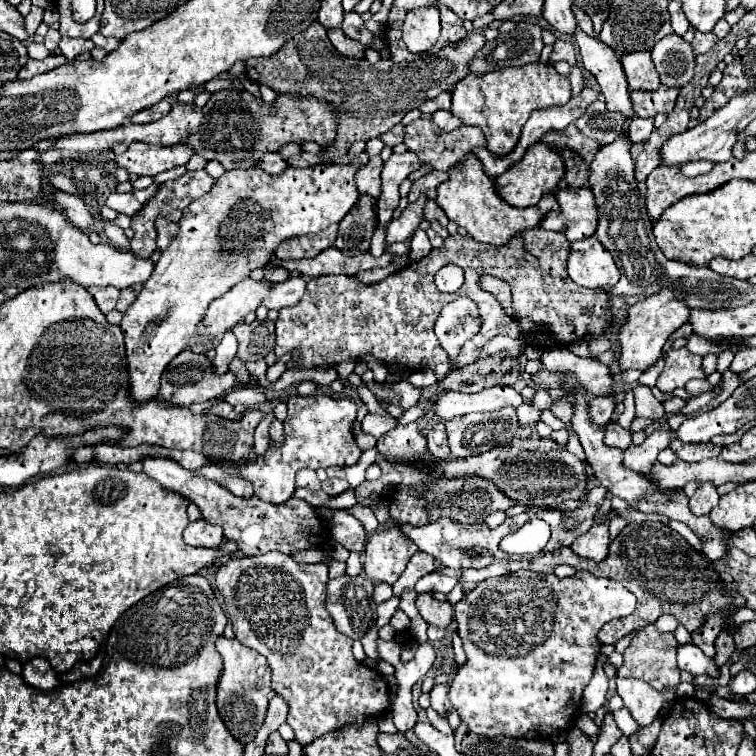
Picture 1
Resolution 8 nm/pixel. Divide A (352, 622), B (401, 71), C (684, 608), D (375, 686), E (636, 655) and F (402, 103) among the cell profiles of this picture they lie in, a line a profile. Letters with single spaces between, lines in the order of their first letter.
A
B F
C
D
E

